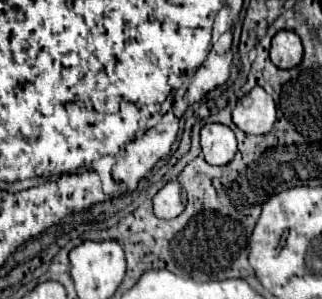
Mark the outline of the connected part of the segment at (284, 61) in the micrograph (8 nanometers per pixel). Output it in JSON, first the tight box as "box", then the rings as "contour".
{"box":[271,31,303,69],"contour":[[[279,31],[271,41],[271,61],[279,69],[297,67],[303,59],[303,47],[293,31]]]}

